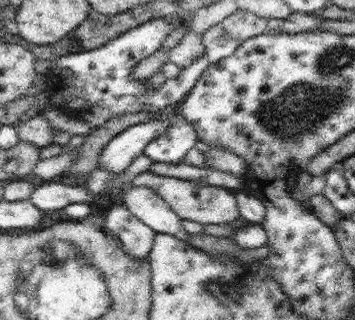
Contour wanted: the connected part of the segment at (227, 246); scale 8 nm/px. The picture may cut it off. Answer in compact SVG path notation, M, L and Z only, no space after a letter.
M204 232L189 235L189 243L193 247L211 254L211 256L229 255L243 264L247 264L249 260L260 261L267 256L272 256L271 251L273 251L269 248L269 244L253 248L253 250L243 249L238 247L230 237L215 237Z

